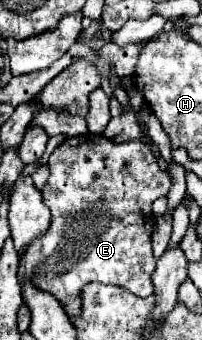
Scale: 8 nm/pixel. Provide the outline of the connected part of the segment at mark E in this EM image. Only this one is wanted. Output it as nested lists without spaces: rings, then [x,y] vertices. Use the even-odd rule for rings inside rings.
[[[85,134],[77,138],[67,138],[49,156],[51,176],[43,188],[43,200],[51,210],[51,228],[39,236],[19,262],[19,282],[33,284],[55,296],[65,314],[81,314],[81,288],[89,282],[127,286],[135,296],[153,294],[153,250],[151,234],[155,230],[155,216],[151,204],[169,192],[171,178],[157,166],[157,158],[145,142],[133,140],[117,144],[105,136]]]

